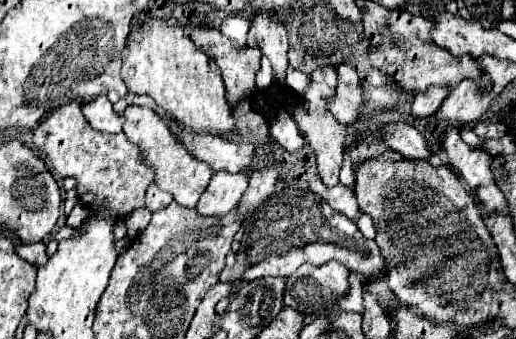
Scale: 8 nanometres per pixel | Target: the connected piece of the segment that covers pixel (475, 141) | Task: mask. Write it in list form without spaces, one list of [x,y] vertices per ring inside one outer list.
[[[461,129],[461,137],[463,137],[463,141],[467,143],[467,145],[471,145],[471,147],[483,147],[485,145],[485,137],[479,137],[473,129]]]

